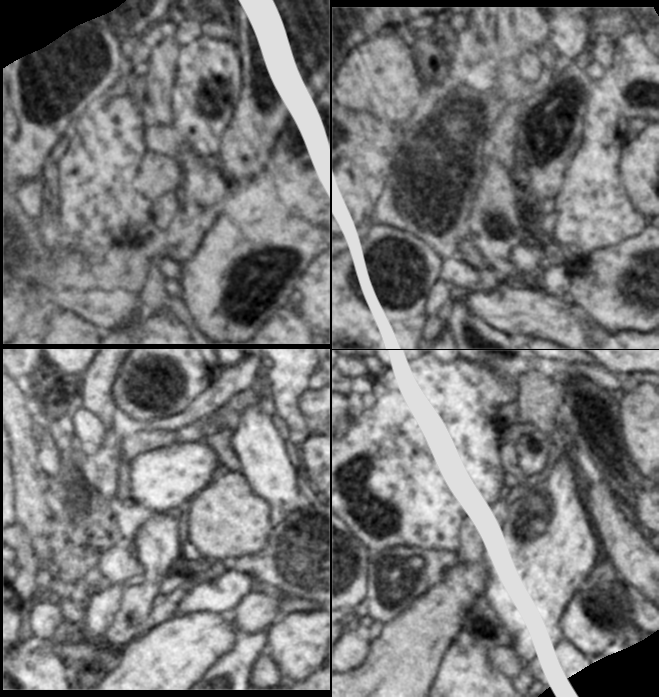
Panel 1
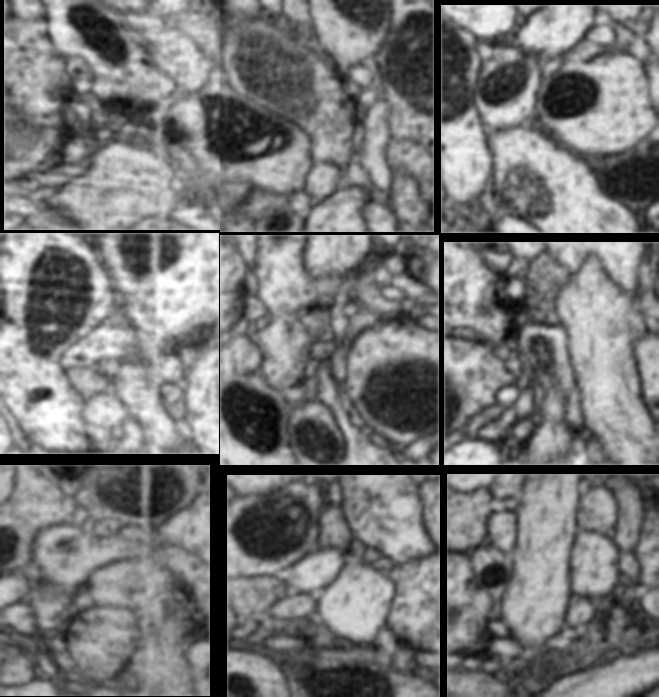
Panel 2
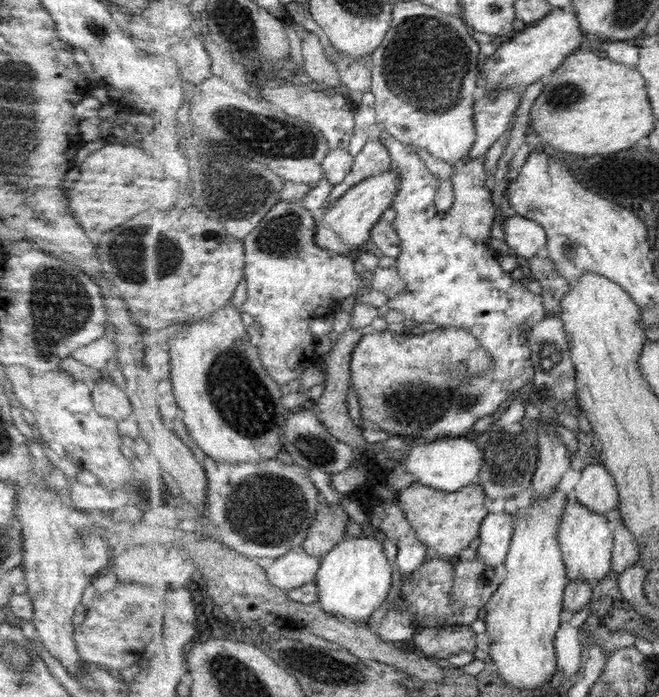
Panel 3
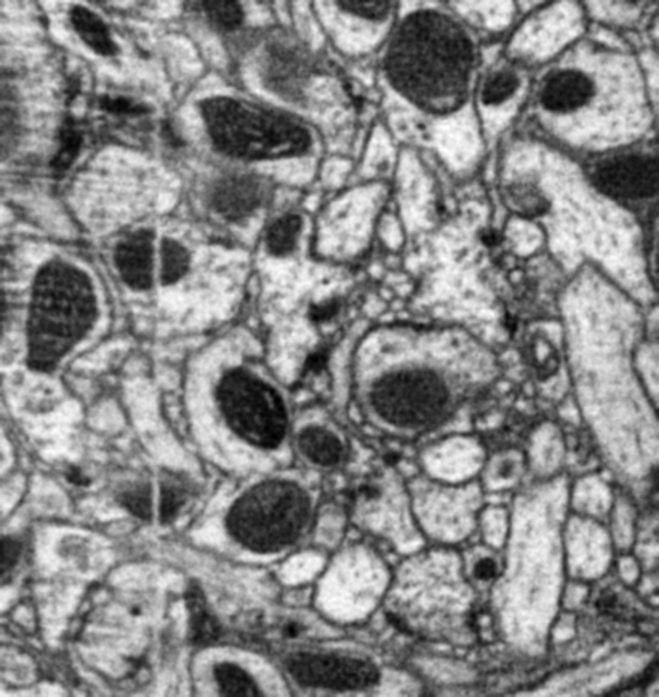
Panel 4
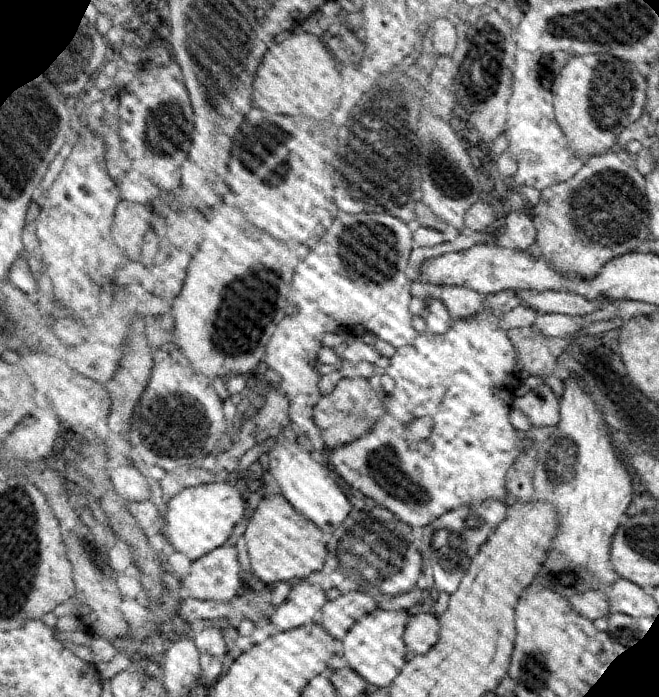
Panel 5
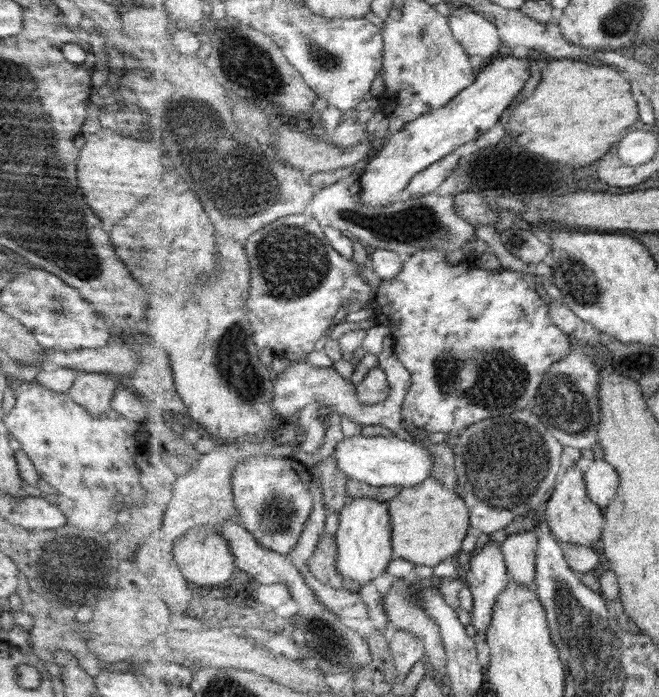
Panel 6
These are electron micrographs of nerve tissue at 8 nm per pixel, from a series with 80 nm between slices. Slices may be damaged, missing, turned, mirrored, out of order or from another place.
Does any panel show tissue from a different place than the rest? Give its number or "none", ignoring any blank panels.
none

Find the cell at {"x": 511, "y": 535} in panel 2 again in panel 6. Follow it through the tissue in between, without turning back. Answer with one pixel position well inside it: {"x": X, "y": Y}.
{"x": 487, "y": 576}

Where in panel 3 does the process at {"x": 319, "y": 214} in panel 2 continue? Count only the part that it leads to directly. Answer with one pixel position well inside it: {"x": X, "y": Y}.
{"x": 349, "y": 224}

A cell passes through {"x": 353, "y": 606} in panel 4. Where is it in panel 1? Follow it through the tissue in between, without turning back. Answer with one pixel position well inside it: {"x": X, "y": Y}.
{"x": 164, "y": 480}

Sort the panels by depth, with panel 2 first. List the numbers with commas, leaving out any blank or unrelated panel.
2, 4, 3, 5, 1, 6

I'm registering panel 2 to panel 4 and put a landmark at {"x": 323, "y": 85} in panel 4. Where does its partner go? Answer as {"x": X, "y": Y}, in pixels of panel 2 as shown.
{"x": 317, "y": 84}

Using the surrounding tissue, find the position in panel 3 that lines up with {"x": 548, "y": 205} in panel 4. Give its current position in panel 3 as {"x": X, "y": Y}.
{"x": 547, "y": 204}

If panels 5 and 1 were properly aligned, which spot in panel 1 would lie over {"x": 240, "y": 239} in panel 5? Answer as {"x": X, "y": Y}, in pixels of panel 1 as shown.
{"x": 262, "y": 220}

